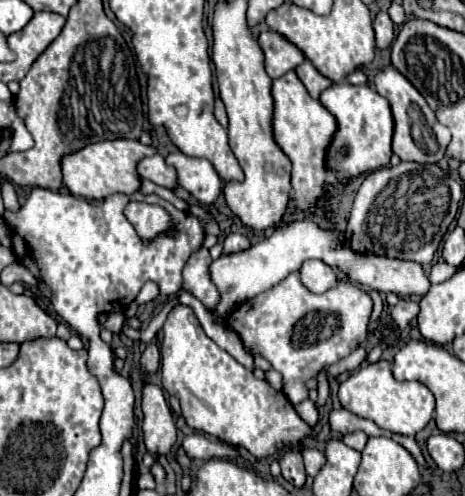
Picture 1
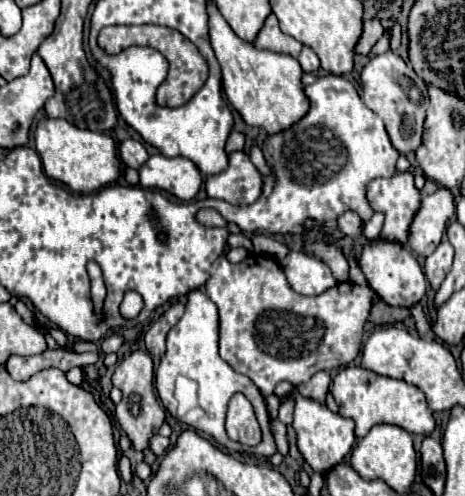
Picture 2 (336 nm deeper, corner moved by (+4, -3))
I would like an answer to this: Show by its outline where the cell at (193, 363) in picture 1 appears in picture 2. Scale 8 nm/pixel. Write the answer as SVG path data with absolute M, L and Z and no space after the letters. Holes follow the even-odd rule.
M192 290L186 296L186 312L178 320L178 324L170 330L168 342L166 342L166 354L162 356L160 366L156 370L156 390L158 390L158 396L160 396L162 404L164 404L164 408L172 416L178 418L178 414L176 414L176 398L174 398L174 378L176 378L176 384L181 384L181 382L198 382L200 407L198 406L189 412L196 412L196 416L204 416L204 412L206 412L208 418L210 418L210 420L204 420L202 424L188 424L188 426L210 434L216 442L220 442L222 446L226 446L232 452L248 452L248 454L264 456L264 458L270 458L272 454L276 454L278 448L276 448L276 442L274 442L272 424L270 424L272 420L270 420L270 414L268 414L268 408L266 408L266 400L264 400L264 396L260 394L260 390L256 388L256 384L250 378L234 372L232 366L218 356L218 318L216 318L216 306L200 290ZM236 392L244 392L244 396L248 396L248 400L254 406L256 418L260 422L262 442L256 444L256 446L244 446L244 444L232 442L228 438L228 434L226 434L226 428L224 428L226 410L228 410L230 398Z

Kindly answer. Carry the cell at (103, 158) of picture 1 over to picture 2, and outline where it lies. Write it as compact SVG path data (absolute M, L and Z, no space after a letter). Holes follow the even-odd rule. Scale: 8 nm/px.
M42 118L36 128L36 150L48 178L66 184L70 190L88 194L106 184L112 184L122 174L122 162L116 152L116 142L106 134L80 130L64 120Z

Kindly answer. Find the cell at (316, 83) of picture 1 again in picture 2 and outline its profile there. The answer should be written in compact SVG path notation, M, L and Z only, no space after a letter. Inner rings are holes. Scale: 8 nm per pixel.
M308 46L302 48L302 52L300 52L300 56L298 56L298 62L300 62L300 66L302 66L304 72L316 72L316 70L320 68L318 56L316 56Z

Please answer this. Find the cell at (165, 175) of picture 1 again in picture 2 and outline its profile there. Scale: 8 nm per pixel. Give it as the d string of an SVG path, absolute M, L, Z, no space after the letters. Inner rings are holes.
M124 140L124 142L120 144L118 152L120 152L122 162L124 162L126 166L130 166L130 168L136 168L136 170L138 170L142 164L146 164L146 160L150 158L150 154L146 152L146 148L144 148L138 140Z

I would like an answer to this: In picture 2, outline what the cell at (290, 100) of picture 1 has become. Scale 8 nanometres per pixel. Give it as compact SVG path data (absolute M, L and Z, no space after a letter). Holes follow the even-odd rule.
M208 2L208 24L210 44L222 68L222 86L230 104L238 110L246 124L264 128L266 134L278 134L292 124L300 122L310 110L310 100L302 84L302 68L296 58L284 54L272 54L268 50L256 50L252 44L242 42L226 20L220 16L216 6Z

